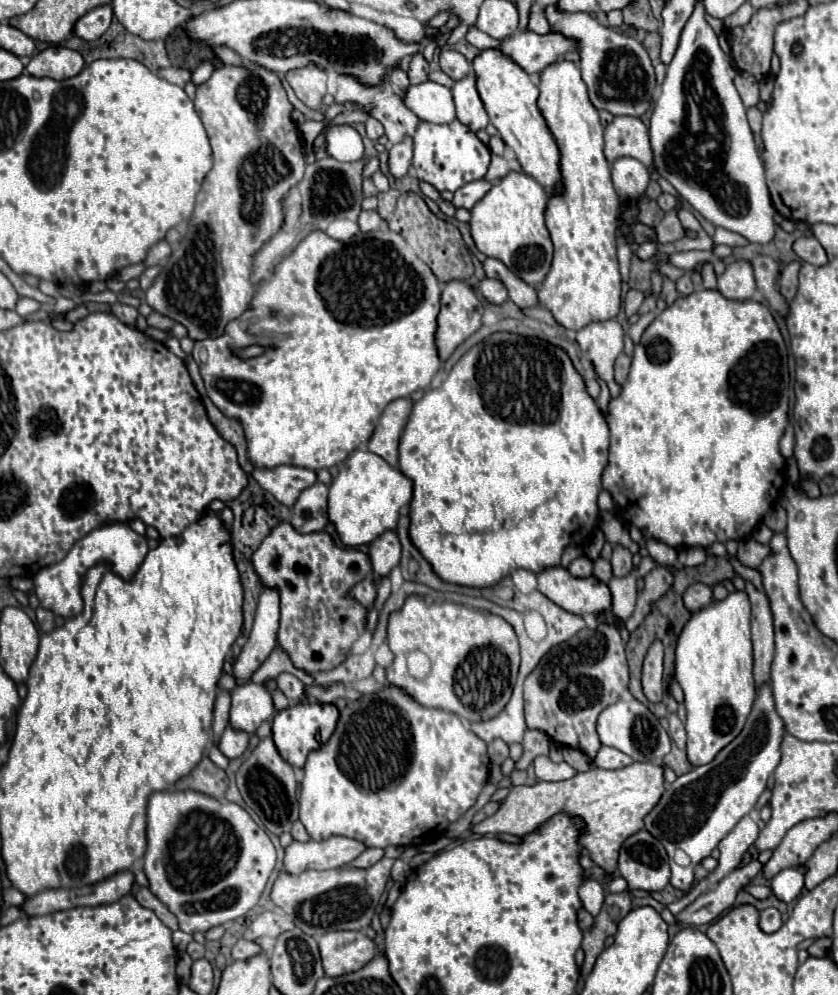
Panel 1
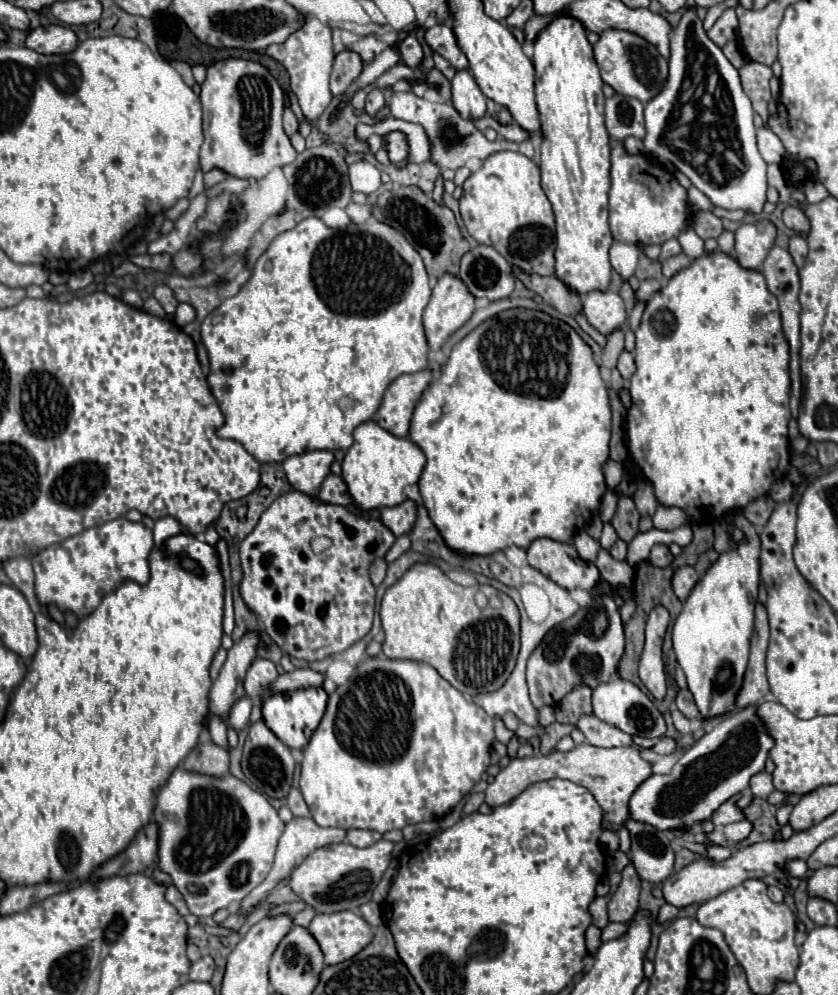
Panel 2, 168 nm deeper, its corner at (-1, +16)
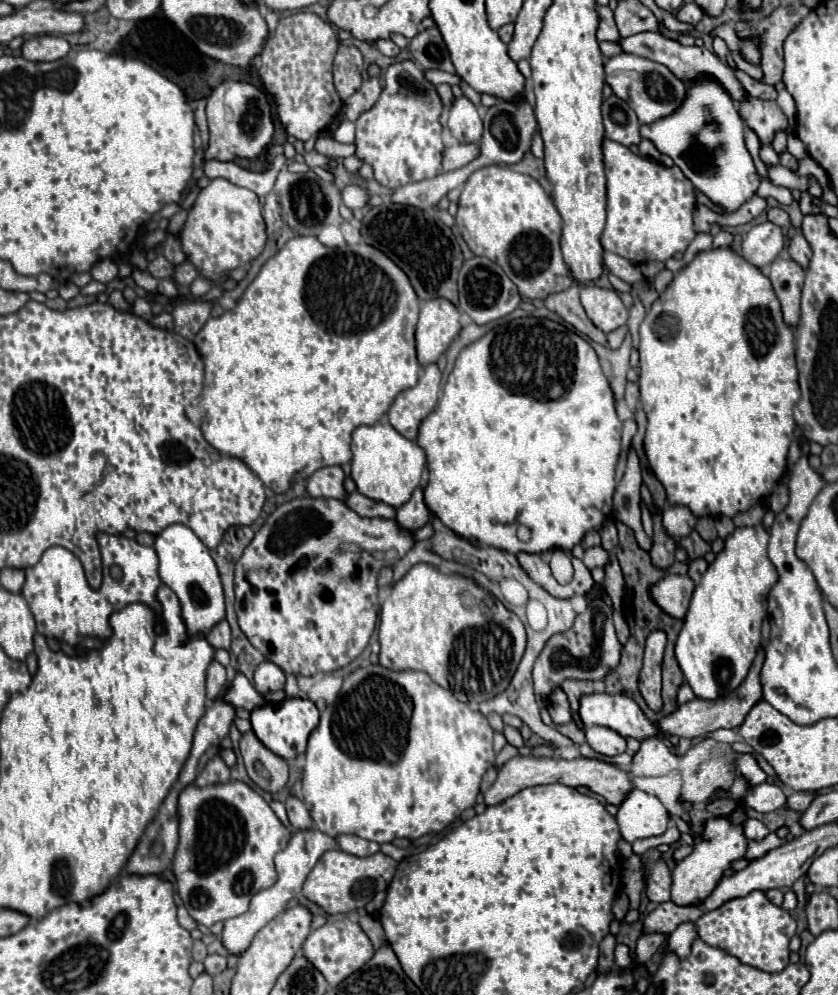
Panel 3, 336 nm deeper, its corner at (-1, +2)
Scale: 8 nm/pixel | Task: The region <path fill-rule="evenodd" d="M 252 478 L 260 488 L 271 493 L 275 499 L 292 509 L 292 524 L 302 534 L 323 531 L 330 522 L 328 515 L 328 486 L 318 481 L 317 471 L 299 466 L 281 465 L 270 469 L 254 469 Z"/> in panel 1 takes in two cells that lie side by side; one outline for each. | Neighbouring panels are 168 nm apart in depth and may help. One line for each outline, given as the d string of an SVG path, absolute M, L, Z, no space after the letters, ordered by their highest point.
M281 465L270 469L254 469L252 478L260 488L271 493L285 507L293 509L303 490L318 481L317 471L299 466Z
M317 481L301 492L292 509L292 524L302 534L323 531L329 523L328 486Z

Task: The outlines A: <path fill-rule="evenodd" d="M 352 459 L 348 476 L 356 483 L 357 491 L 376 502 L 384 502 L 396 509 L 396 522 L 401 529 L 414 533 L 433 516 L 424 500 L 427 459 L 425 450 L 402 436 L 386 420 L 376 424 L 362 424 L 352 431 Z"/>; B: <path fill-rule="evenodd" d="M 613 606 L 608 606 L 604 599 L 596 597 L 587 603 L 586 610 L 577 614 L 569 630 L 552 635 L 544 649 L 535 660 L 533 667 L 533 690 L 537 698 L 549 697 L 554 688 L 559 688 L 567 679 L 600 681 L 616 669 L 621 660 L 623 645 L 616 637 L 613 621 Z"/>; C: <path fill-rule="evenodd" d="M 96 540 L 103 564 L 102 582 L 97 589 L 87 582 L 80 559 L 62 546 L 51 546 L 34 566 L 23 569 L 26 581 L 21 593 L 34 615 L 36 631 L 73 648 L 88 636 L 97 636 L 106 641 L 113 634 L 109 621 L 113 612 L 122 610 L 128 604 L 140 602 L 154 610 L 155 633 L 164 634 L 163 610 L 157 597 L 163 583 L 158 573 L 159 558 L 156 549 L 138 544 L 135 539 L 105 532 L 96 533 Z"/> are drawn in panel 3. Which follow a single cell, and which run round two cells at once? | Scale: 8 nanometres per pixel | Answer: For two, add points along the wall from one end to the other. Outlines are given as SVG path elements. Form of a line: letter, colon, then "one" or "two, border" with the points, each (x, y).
A: two, border (423, 484), (421, 483), (397, 509)
B: one
C: one

